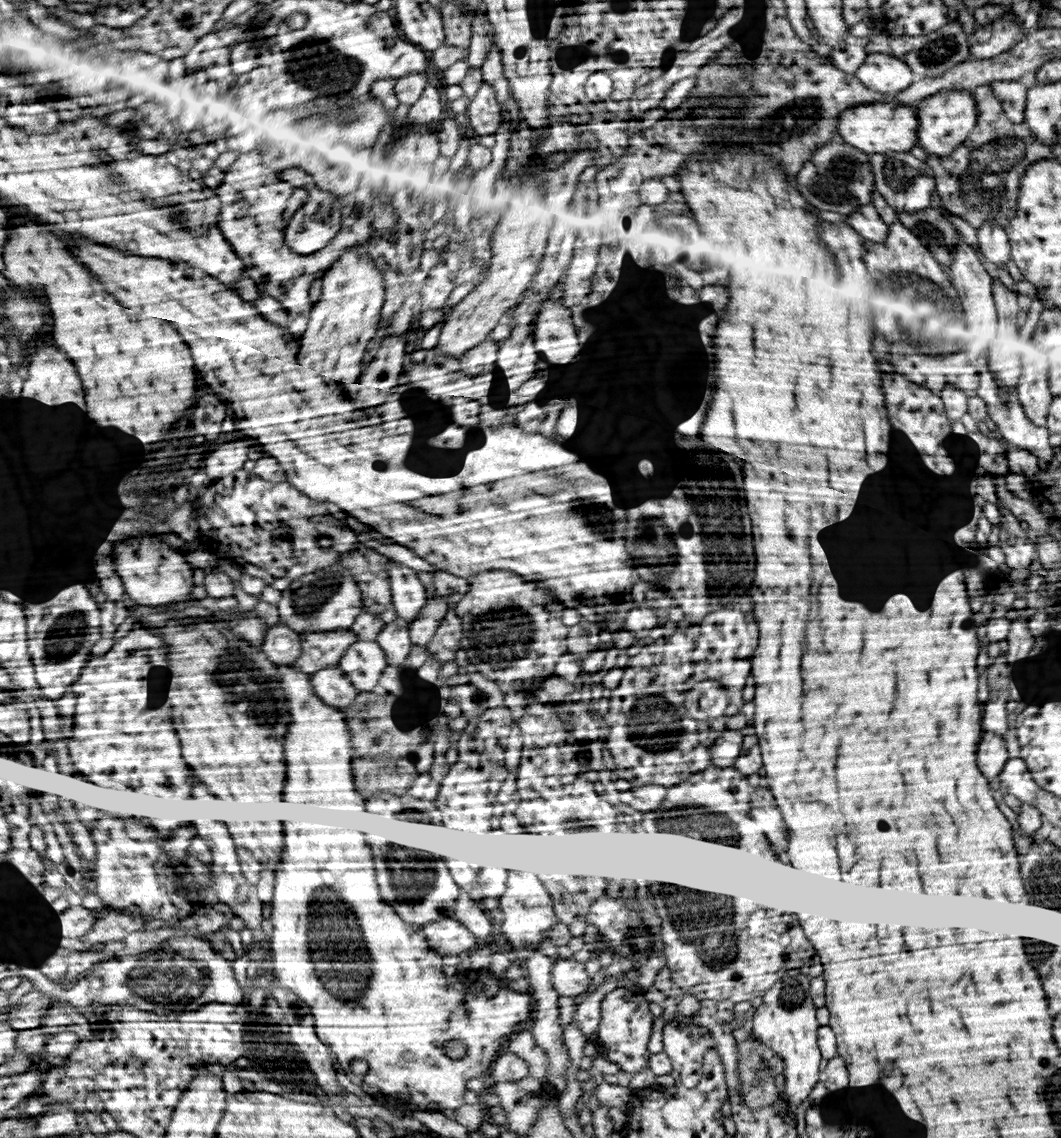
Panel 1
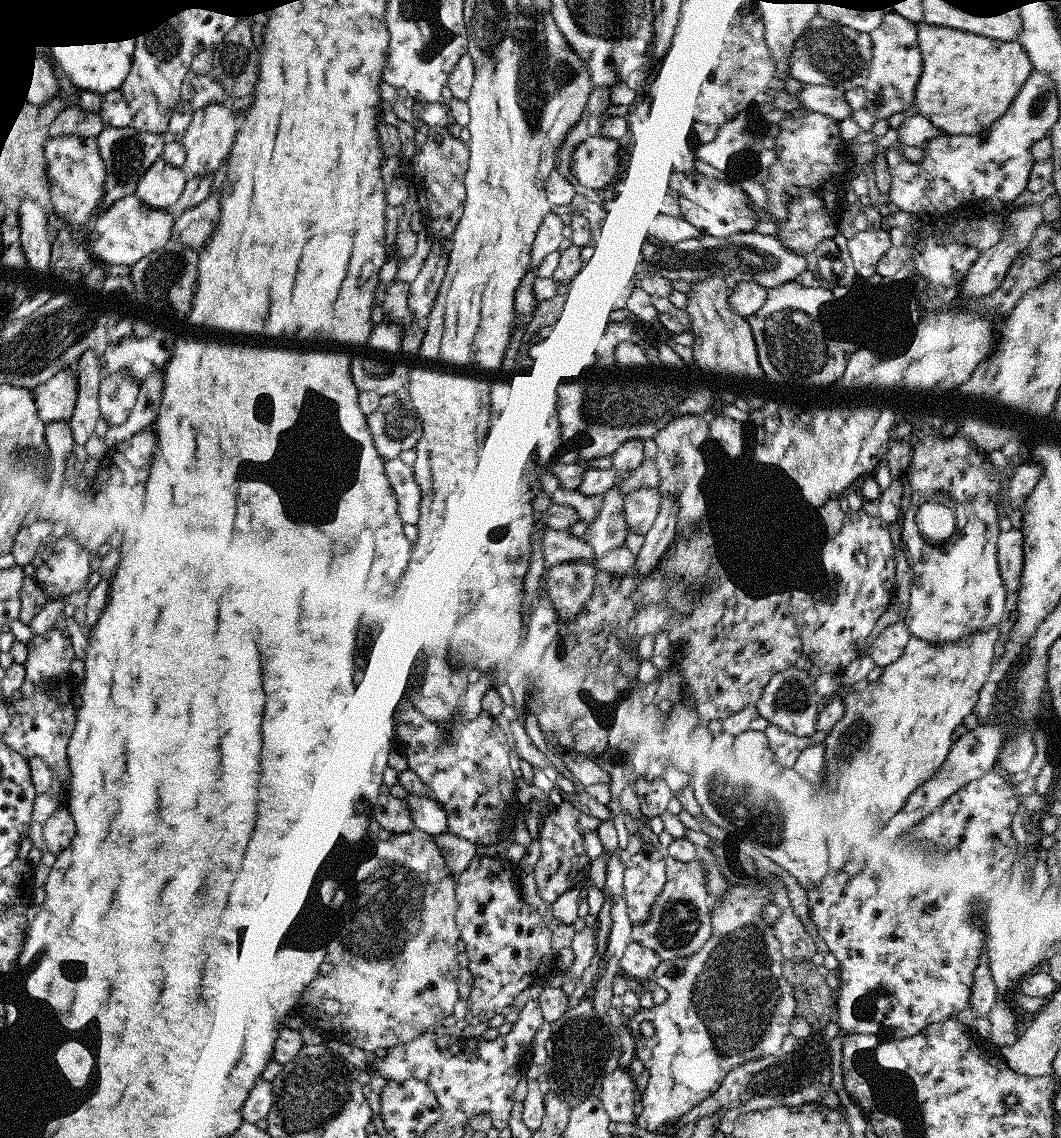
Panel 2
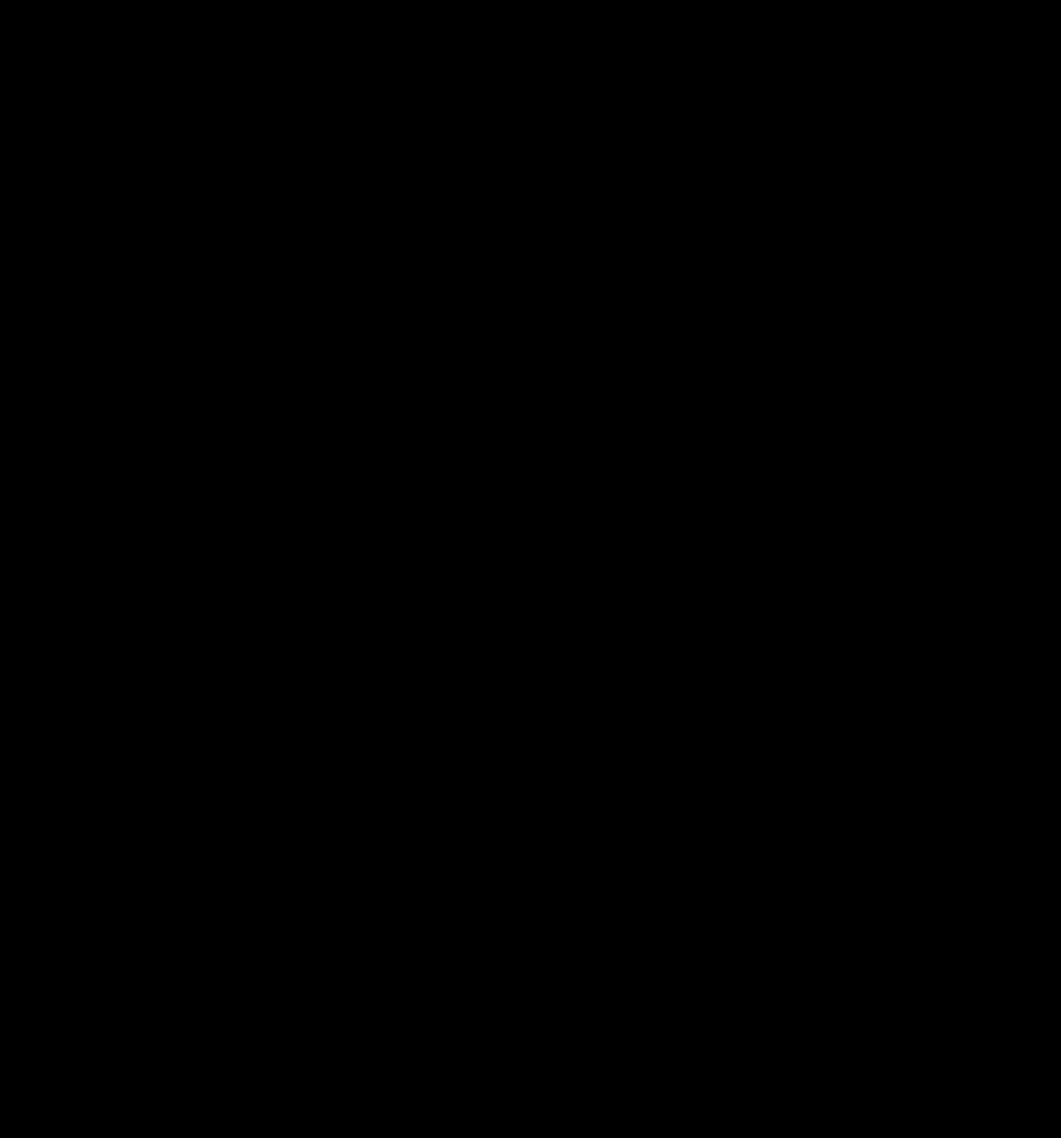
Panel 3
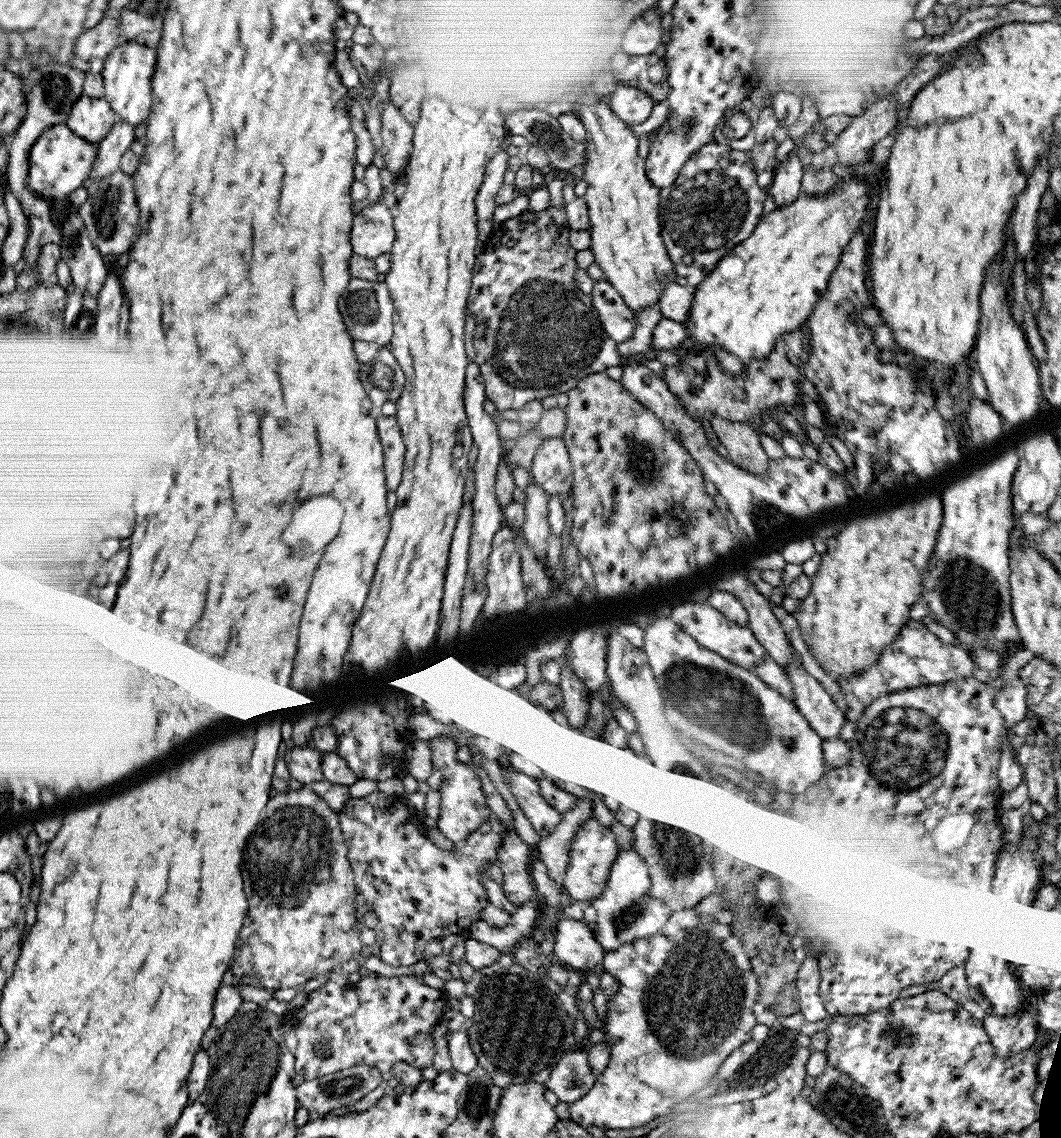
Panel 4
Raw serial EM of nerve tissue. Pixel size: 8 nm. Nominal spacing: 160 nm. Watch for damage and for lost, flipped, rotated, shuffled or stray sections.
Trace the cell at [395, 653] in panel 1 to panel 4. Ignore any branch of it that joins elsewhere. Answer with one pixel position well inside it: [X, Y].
[731, 710]

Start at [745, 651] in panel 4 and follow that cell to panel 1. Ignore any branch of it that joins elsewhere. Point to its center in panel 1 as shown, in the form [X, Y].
[365, 663]

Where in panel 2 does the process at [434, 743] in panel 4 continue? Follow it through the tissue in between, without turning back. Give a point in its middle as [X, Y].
[562, 863]

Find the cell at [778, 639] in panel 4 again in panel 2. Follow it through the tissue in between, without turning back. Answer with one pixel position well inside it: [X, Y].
[788, 700]

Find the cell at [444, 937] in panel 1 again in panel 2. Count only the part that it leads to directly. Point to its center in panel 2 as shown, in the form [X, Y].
[636, 963]

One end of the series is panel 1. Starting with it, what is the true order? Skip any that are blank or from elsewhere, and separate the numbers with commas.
1, 2, 4

